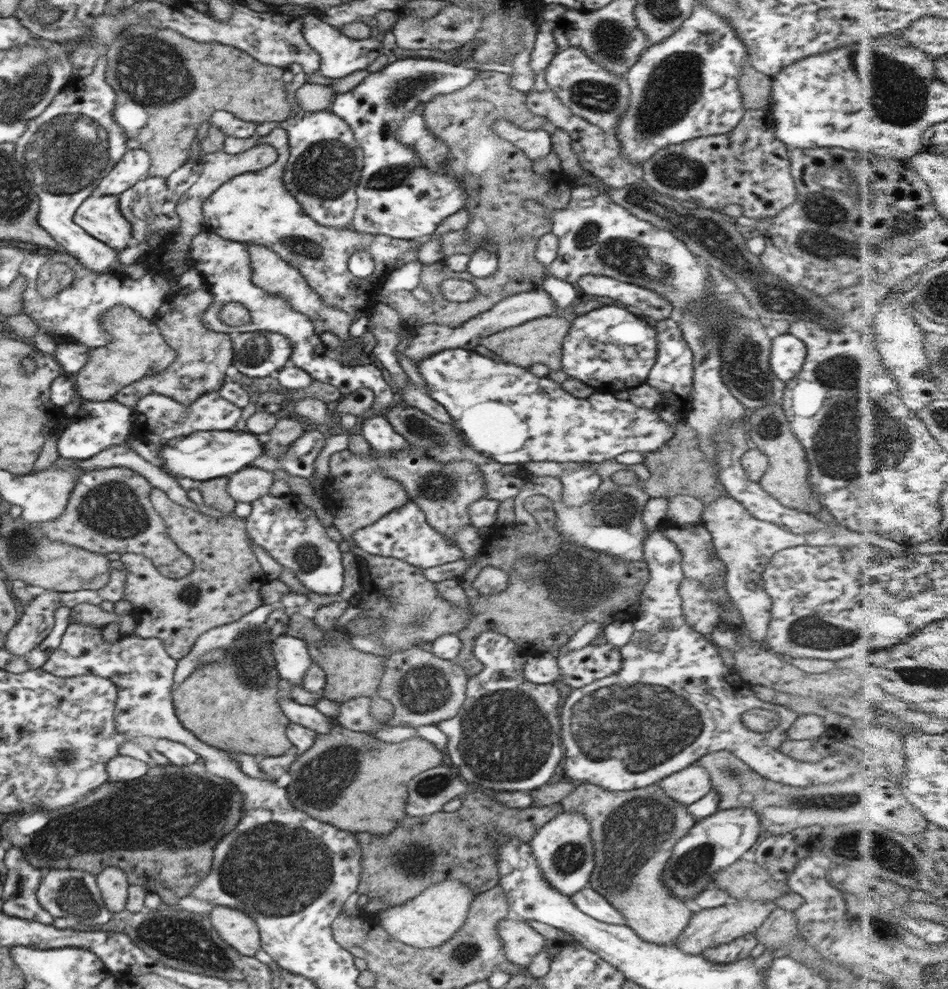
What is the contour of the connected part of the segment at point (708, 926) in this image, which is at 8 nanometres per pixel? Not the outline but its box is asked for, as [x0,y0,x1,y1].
[674,901,777,954]

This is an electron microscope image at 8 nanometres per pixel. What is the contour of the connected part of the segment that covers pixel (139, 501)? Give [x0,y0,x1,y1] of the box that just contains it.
[36,466,192,578]

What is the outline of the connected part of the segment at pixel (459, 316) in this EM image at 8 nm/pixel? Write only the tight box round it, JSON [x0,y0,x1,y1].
[375,71,570,331]

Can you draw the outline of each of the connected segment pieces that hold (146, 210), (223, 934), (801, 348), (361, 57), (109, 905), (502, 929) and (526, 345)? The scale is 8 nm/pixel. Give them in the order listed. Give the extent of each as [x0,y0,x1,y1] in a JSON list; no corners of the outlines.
[[117,159,202,244],[207,906,260,957],[769,332,806,382],[299,12,383,79],[95,867,129,913],[496,919,544,968],[478,315,570,371]]

